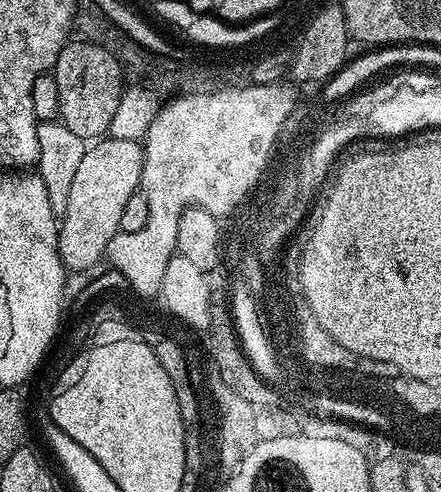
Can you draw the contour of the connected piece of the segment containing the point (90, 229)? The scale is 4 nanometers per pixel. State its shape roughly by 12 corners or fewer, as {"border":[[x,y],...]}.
{"border":[[85,147],[58,224],[60,261],[105,259],[137,195],[144,149]]}

